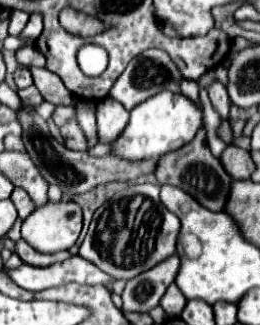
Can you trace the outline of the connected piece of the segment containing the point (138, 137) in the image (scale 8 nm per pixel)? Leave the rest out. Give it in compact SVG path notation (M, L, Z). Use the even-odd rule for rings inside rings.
M161 91L155 97L139 103L137 107L131 109L131 119L123 133L111 143L113 155L119 159L127 161L143 161L151 157L163 157L165 153L177 151L179 147L187 145L197 129L201 125L201 113L199 109L189 103L189 99L181 93L171 93L171 91Z

